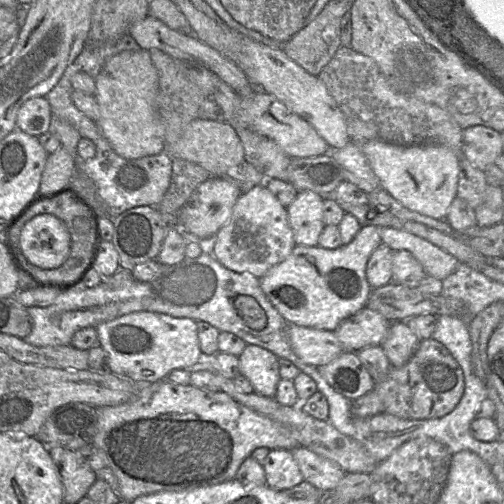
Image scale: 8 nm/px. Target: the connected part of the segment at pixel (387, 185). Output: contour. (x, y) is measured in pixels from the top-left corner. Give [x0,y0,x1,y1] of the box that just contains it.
[359,140,461,219]

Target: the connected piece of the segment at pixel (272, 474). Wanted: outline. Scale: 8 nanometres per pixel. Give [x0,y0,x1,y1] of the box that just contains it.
[262,449,304,491]

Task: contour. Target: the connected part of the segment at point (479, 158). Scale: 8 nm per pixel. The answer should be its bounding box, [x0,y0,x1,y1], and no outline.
[462,125,503,172]

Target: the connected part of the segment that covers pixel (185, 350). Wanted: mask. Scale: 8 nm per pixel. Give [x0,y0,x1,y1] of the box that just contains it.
[96,311,202,383]

